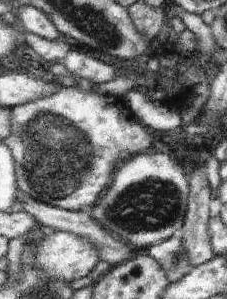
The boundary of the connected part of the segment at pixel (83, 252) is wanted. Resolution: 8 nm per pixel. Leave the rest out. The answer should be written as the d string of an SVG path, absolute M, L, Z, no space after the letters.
M57 231L46 232L35 256L36 266L52 280L69 283L87 277L99 261L98 249L87 238Z

